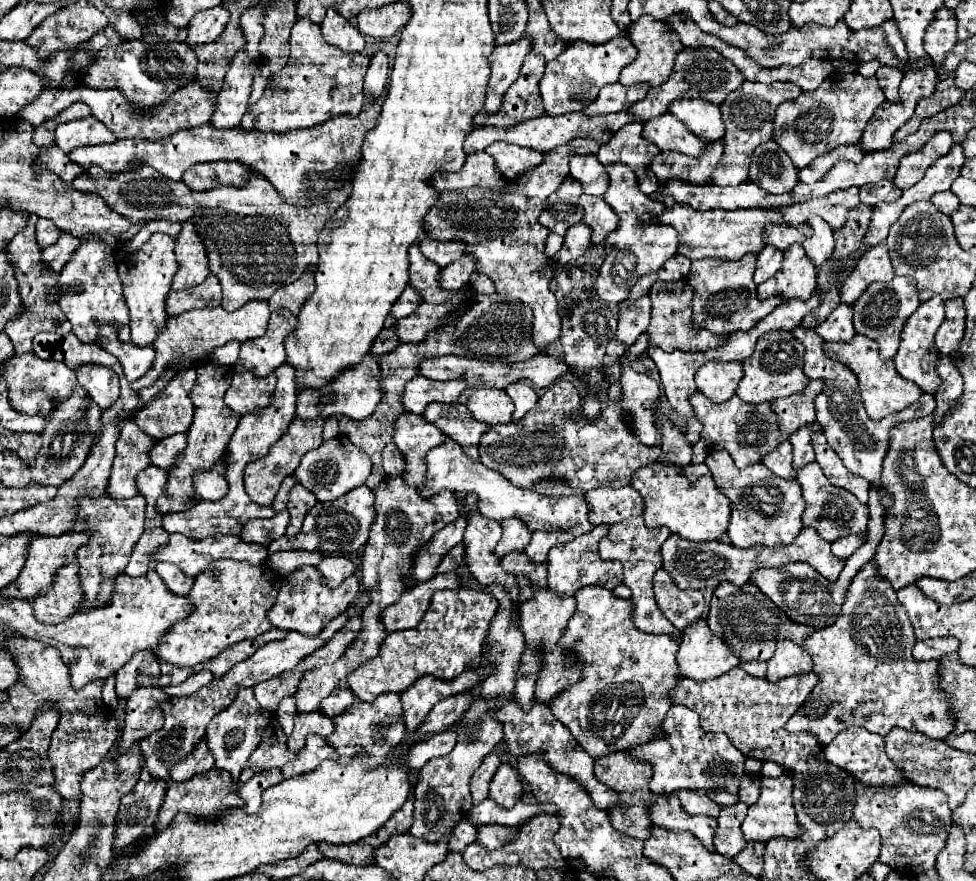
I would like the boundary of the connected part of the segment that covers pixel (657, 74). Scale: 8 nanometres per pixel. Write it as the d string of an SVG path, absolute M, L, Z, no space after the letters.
M643 15L639 21L629 25L629 37L631 37L633 45L637 47L639 57L633 61L633 65L627 65L621 71L621 83L625 87L631 87L635 83L651 83L653 87L659 87L661 83L665 83L669 79L671 71L673 71L675 55L685 49L679 35L675 33L675 29L671 29L663 21L657 21L657 19L649 17L649 15Z

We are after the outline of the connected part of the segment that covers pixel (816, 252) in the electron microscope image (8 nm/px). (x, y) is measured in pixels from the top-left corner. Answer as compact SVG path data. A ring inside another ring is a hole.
M809 219L807 225L813 229L813 235L803 241L803 247L815 267L821 267L833 253L833 231L831 227L827 227L827 223L823 223L823 219Z

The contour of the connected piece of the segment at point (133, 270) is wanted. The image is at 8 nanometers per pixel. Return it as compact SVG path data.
M153 233L151 239L135 251L135 255L127 257L119 265L119 277L123 283L123 295L129 305L129 325L131 325L131 343L143 347L151 345L159 333L159 329L165 327L167 313L165 313L165 299L171 289L173 277L177 273L177 261L175 261L175 239L165 233Z

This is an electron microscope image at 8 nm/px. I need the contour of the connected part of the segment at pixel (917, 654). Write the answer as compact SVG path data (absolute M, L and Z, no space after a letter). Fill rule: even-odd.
M935 637L935 639L925 639L925 641L917 641L917 645L913 647L913 657L919 661L929 661L929 659L941 659L945 653L953 653L957 651L959 641L951 639L951 637Z

